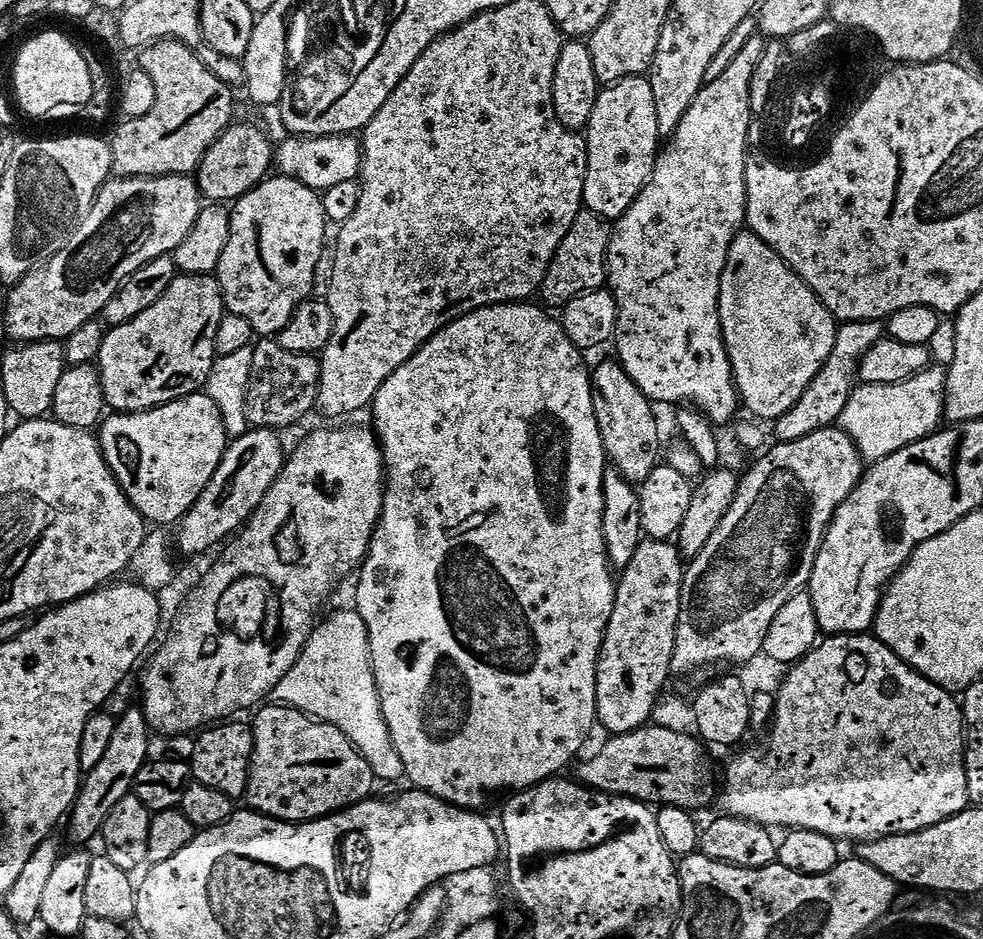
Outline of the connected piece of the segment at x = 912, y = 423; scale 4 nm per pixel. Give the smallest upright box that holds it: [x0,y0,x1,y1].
[838,366,947,462]

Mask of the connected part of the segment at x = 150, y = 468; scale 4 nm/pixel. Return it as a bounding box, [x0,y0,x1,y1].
[98,394,230,526]

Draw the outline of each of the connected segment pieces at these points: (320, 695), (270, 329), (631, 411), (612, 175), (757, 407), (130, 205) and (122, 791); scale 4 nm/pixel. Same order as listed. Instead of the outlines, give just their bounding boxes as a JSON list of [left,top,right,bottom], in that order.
[[271,612,405,780],[218,174,330,337],[591,359,662,486],[583,75,662,222],[720,230,836,422],[2,174,201,342],[66,707,152,845]]

